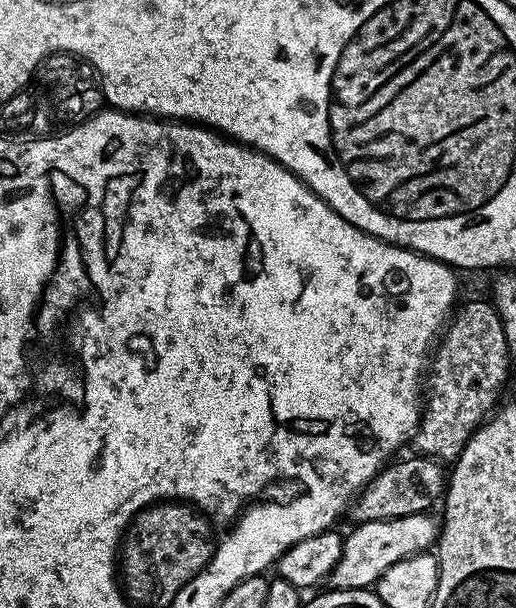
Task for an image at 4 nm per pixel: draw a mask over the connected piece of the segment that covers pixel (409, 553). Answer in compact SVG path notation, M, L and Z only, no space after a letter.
M416 513L399 519L379 519L368 521L362 525L354 524L353 530L341 542L341 562L334 567L327 581L333 589L369 589L376 586L377 580L387 571L387 567L395 567L403 559L413 557L417 553L432 550L437 543L439 532L438 518L433 518L429 513Z

